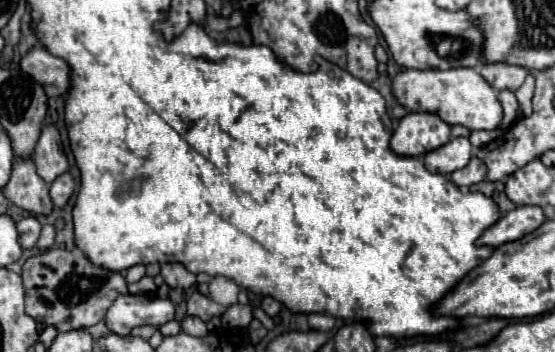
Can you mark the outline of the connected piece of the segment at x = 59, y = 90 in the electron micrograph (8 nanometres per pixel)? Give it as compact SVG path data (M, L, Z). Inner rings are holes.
M34 46L20 62L20 68L30 74L46 92L46 96L66 96L70 88L70 66L52 56L46 48Z

